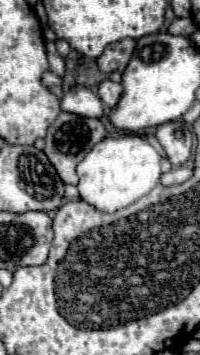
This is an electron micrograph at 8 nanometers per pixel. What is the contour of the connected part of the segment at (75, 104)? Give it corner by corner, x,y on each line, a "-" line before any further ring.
73,87
71,91
67,91
63,95
61,111
75,113
81,117
101,117
103,115
103,103
87,87

